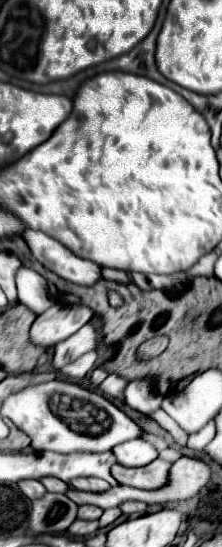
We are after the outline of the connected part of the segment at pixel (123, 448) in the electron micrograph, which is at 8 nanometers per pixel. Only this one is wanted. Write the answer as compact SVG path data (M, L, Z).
M144 439L124 441L124 443L116 445L112 449L112 453L116 455L116 461L126 467L142 467L158 457L158 451Z

